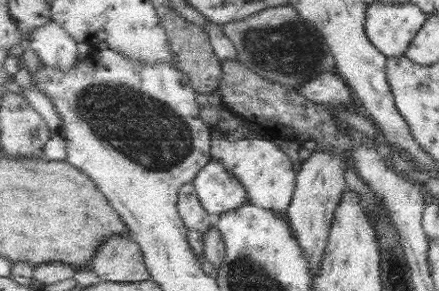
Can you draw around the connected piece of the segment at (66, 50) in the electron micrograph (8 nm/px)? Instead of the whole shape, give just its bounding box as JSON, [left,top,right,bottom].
[26,19,80,72]

